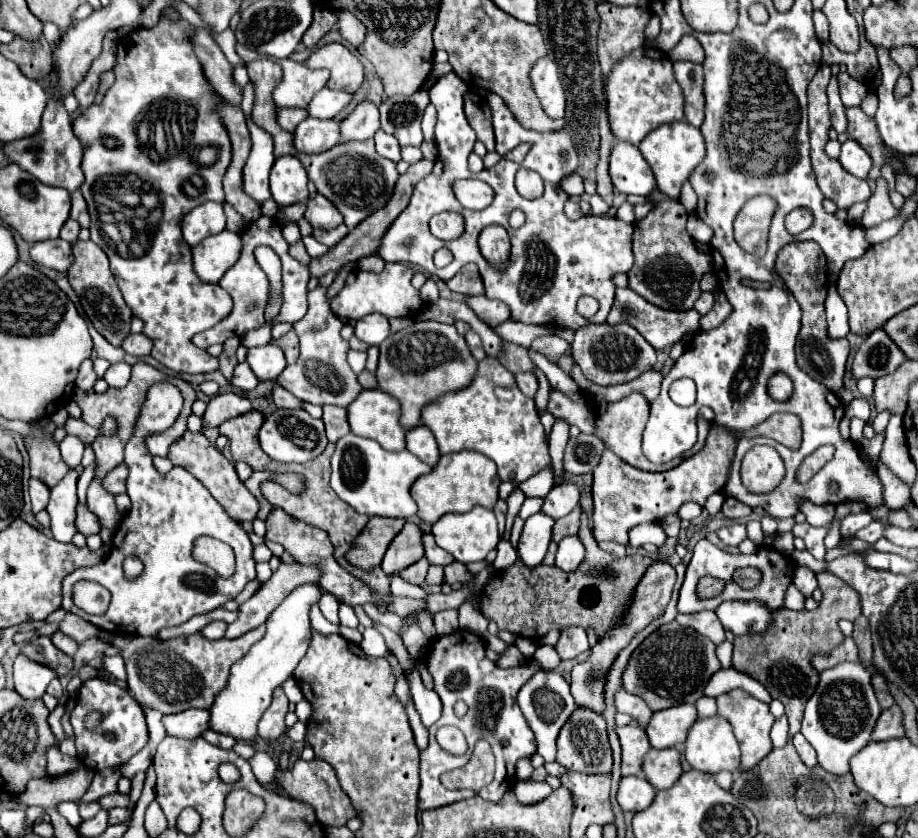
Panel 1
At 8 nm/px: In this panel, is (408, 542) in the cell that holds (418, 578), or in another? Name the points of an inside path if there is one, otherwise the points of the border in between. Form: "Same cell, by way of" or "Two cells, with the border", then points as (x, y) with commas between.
Two cells, with the border (400, 573), (404, 568), (408, 568), (409, 565), (414, 564), (414, 562), (420, 560), (421, 557), (424, 557)

